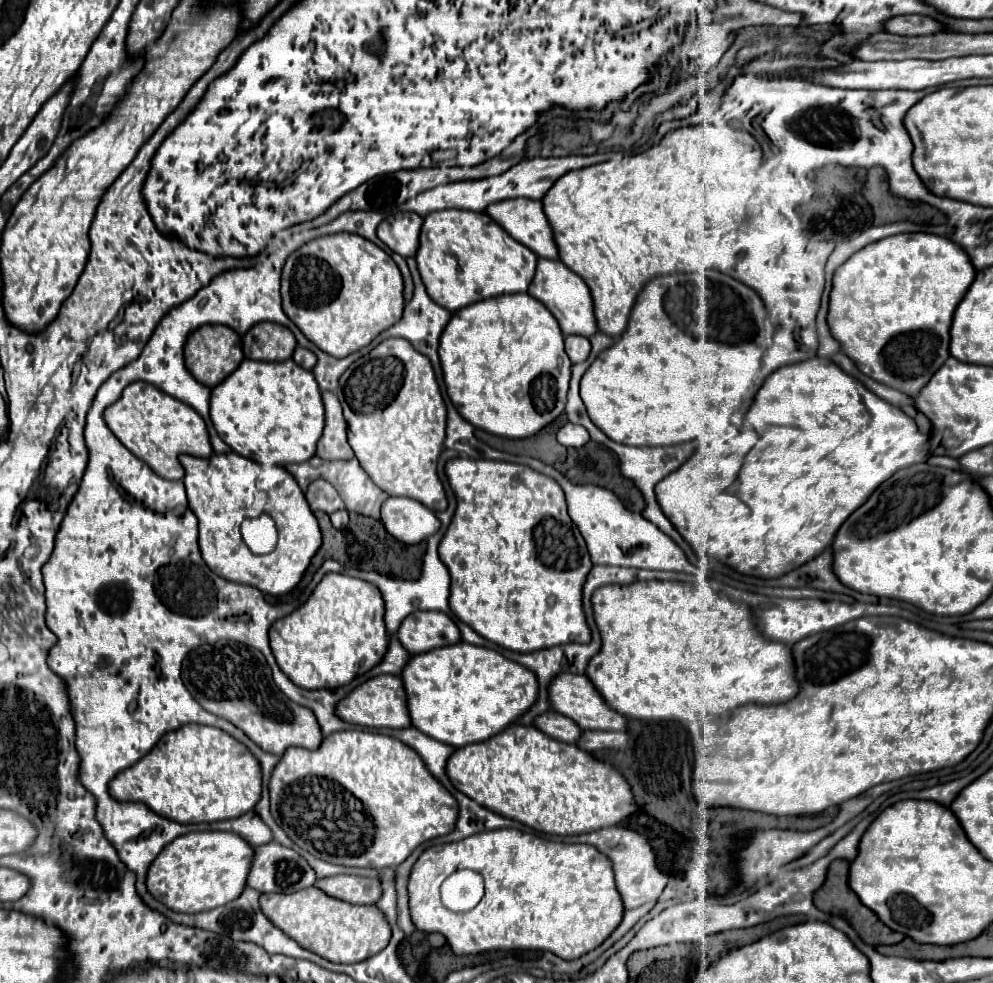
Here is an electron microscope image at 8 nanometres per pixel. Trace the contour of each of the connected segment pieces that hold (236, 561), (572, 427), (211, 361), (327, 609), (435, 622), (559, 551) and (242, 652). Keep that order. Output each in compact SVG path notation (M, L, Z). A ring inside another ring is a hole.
M236 452L212 454L210 458L182 454L178 460L186 472L184 486L188 504L198 518L198 544L208 568L226 580L256 586L264 594L280 596L290 592L322 544L318 522L294 476L282 466L260 466ZM260 514L274 516L278 530L276 548L264 556L250 554L240 534L242 520Z
M564 424L560 430L558 430L558 434L556 434L556 438L558 438L558 442L562 444L562 446L566 446L566 448L580 448L580 446L584 446L588 440L590 440L590 436L588 436L588 430L584 428L584 426L580 426L580 424Z
M204 324L200 328L196 328L186 344L184 344L184 364L188 368L188 372L204 386L214 388L218 382L222 382L228 374L232 374L240 362L244 360L242 354L242 342L240 336L228 328L228 326L218 326L218 324Z
M328 572L310 598L292 614L276 620L268 632L280 670L300 688L338 688L350 684L380 662L388 648L384 600L370 582Z
M416 610L400 624L398 640L410 654L422 654L436 646L460 642L460 632L444 612Z
M452 458L446 462L444 470L458 504L438 546L440 560L452 578L450 610L474 632L512 652L534 652L568 642L590 642L580 590L592 562L582 534L568 516L566 498L558 482L528 466L496 460Z
M230 640L202 644L184 660L182 680L204 710L232 722L268 754L280 756L288 746L312 750L320 746L322 734L316 716L312 710L294 704L278 690L264 656L256 648Z

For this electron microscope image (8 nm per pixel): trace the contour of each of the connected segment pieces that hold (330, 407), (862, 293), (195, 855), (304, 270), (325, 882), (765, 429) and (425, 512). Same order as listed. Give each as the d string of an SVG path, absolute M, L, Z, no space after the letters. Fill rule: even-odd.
M322 392L322 402L326 410L326 426L322 438L318 440L316 456L322 460L352 460L354 452L346 440L346 422L340 410L340 402L332 392Z
M922 232L882 238L858 250L834 272L826 318L830 334L862 374L916 398L918 390L924 388L932 374L936 374L936 370L940 370L950 358L948 344L952 314L974 282L974 276L976 270L968 262L968 256L964 256L958 246L952 246L948 238Z
M190 832L172 840L152 862L146 876L148 892L166 908L198 914L224 906L244 890L252 846L234 832Z
M328 234L292 252L282 268L282 308L300 332L322 352L344 358L400 320L402 274L396 262L358 234Z
M330 876L314 882L324 894L350 902L350 904L376 904L380 898L378 878L360 878L360 876Z
M810 358L810 360L798 362L798 364L782 366L776 372L772 372L764 380L762 388L756 392L754 404L746 412L738 434L734 438L726 440L724 444L716 446L716 450L714 450L714 446L708 446L708 452L706 450L702 452L702 446L698 446L696 452L688 458L688 462L684 462L684 466L680 466L680 470L674 470L672 474L668 474L668 478L664 478L656 484L654 492L656 492L656 500L658 500L660 508L664 510L666 518L676 526L676 530L680 530L680 536L684 536L684 540L694 548L694 552L700 558L706 556L706 558L718 560L718 562L734 568L740 574L768 580L768 578L784 576L784 574L800 568L804 562L816 558L832 542L832 538L834 538L836 530L842 526L842 522L856 508L860 508L884 480L888 480L900 468L908 468L912 464L926 462L928 456L930 456L928 436L920 434L916 422L910 416L906 416L898 406L892 406L890 402L876 398L876 394L872 394L870 390L864 390L864 386L860 386L860 382L856 382L856 378L844 374L844 370L840 370L828 358Z
M388 498L380 518L384 528L404 544L416 544L440 528L434 512L412 498Z

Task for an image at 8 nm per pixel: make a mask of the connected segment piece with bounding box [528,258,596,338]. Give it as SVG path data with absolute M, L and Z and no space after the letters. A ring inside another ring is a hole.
M538 258L536 274L530 282L528 294L538 298L554 314L564 336L584 334L588 338L596 332L596 322L592 322L592 298L588 294L588 286L582 282L582 278L578 274L568 270L560 260Z

